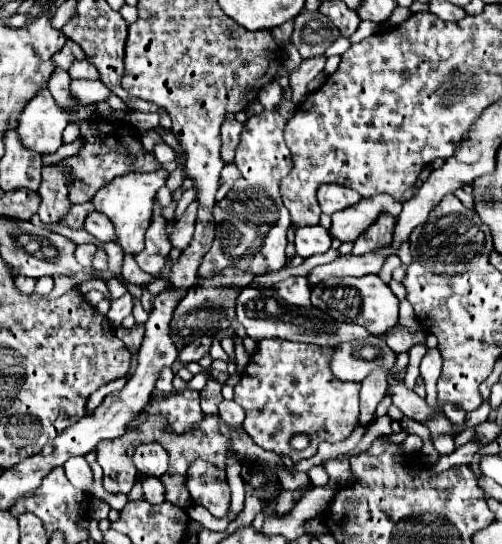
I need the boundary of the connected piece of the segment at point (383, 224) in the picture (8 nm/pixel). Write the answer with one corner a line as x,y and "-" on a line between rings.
388,214
378,218
378,222
374,222
374,226
370,226
364,234
358,236
358,240
354,242
352,254
362,256
368,252
376,252
378,248
390,246
392,234
394,234
394,222
396,222
396,218
390,218

